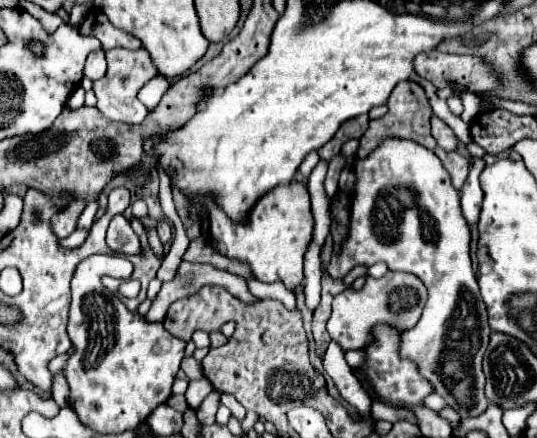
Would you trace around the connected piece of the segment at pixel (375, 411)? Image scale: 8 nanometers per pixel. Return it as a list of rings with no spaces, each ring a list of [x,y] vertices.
[[[372,402],[372,406],[370,406],[370,414],[372,414],[372,418],[374,418],[374,420],[398,422],[398,420],[400,420],[400,416],[402,416],[402,418],[408,418],[408,420],[416,422],[416,418],[414,418],[414,416],[412,416],[408,410],[404,410],[404,408],[394,410],[394,408],[390,408],[390,406],[382,404],[382,402]]]

